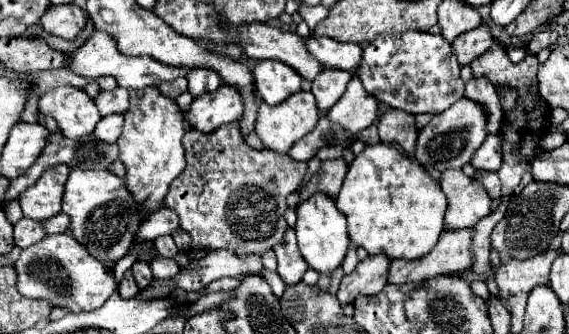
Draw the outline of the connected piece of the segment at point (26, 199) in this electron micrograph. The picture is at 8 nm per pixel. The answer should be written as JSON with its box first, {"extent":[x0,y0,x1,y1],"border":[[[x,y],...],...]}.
{"extent":[19,165,69,221],"border":[[[67,165],[51,167],[49,171],[43,173],[43,177],[33,187],[29,187],[19,197],[25,217],[45,221],[61,213],[61,199],[67,181],[67,171],[69,171]]]}

